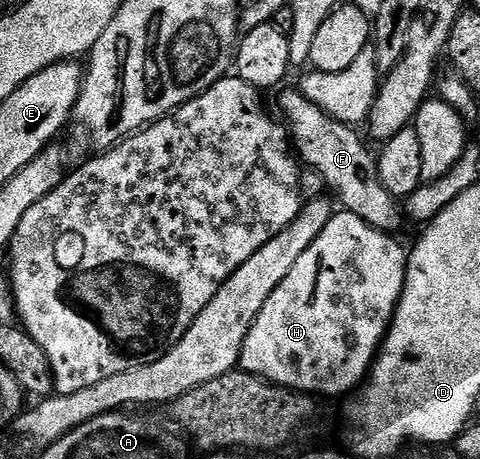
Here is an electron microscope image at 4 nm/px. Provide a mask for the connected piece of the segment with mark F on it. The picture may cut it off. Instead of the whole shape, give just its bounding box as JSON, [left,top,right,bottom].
[279,90,402,233]

